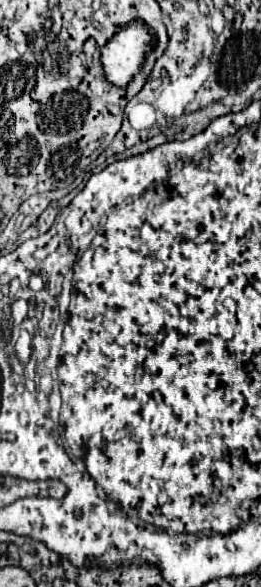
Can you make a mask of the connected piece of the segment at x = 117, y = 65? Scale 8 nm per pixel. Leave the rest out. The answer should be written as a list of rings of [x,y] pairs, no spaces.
[[[130,23],[122,27],[120,33],[102,49],[102,65],[106,71],[106,79],[114,85],[126,85],[144,63],[144,55],[148,45],[152,43],[152,35],[142,23]]]

